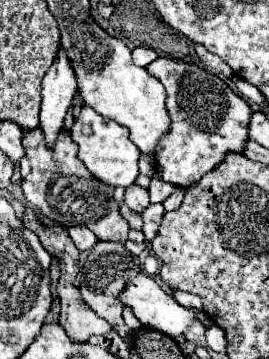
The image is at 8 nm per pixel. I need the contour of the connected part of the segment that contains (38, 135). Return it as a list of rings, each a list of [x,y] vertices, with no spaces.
[[[41,126],[25,130],[23,146],[31,162],[31,172],[21,182],[21,188],[25,198],[41,212],[43,218],[63,228],[85,226],[95,232],[99,240],[121,242],[121,238],[127,238],[129,224],[119,214],[119,206],[113,200],[113,188],[101,184],[95,176],[89,174],[85,164],[77,158],[77,144],[73,144],[69,130],[61,130],[53,146],[47,146]]]

